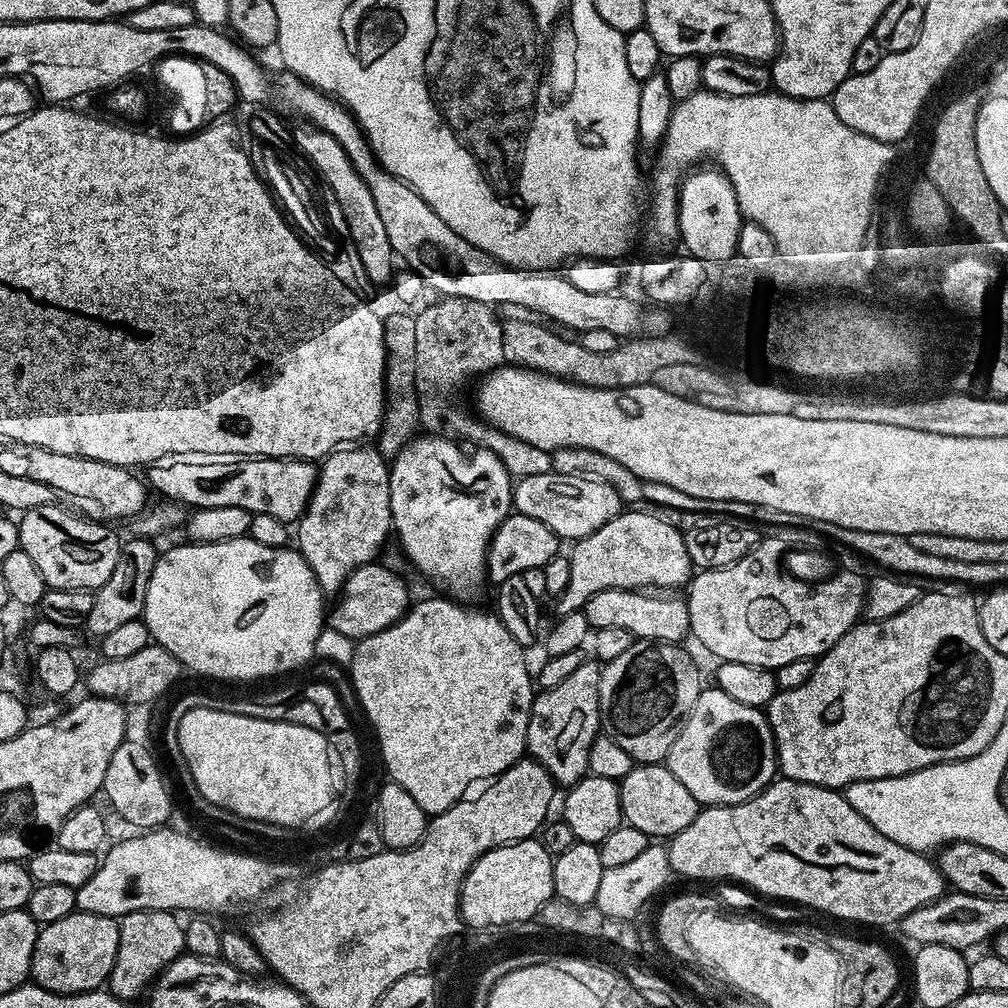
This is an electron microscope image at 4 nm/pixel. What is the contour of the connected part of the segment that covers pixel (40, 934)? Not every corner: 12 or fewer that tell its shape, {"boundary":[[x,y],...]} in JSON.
{"boundary":[[71,912],[37,931],[31,979],[95,992],[118,954],[117,917]]}

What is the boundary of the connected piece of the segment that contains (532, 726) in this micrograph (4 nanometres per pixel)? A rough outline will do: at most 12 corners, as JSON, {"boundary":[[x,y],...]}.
{"boundary":[[599,663],[533,699],[527,755],[557,785],[588,772]]}

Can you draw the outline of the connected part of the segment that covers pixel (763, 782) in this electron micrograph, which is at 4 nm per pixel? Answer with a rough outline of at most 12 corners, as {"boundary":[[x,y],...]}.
{"boundary":[[701,687],[666,767],[701,806],[778,776],[767,715]]}

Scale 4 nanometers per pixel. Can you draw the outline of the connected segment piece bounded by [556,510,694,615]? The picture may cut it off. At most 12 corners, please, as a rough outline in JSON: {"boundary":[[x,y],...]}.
{"boundary":[[621,511],[571,548],[559,615],[602,590],[680,590],[684,533]]}

